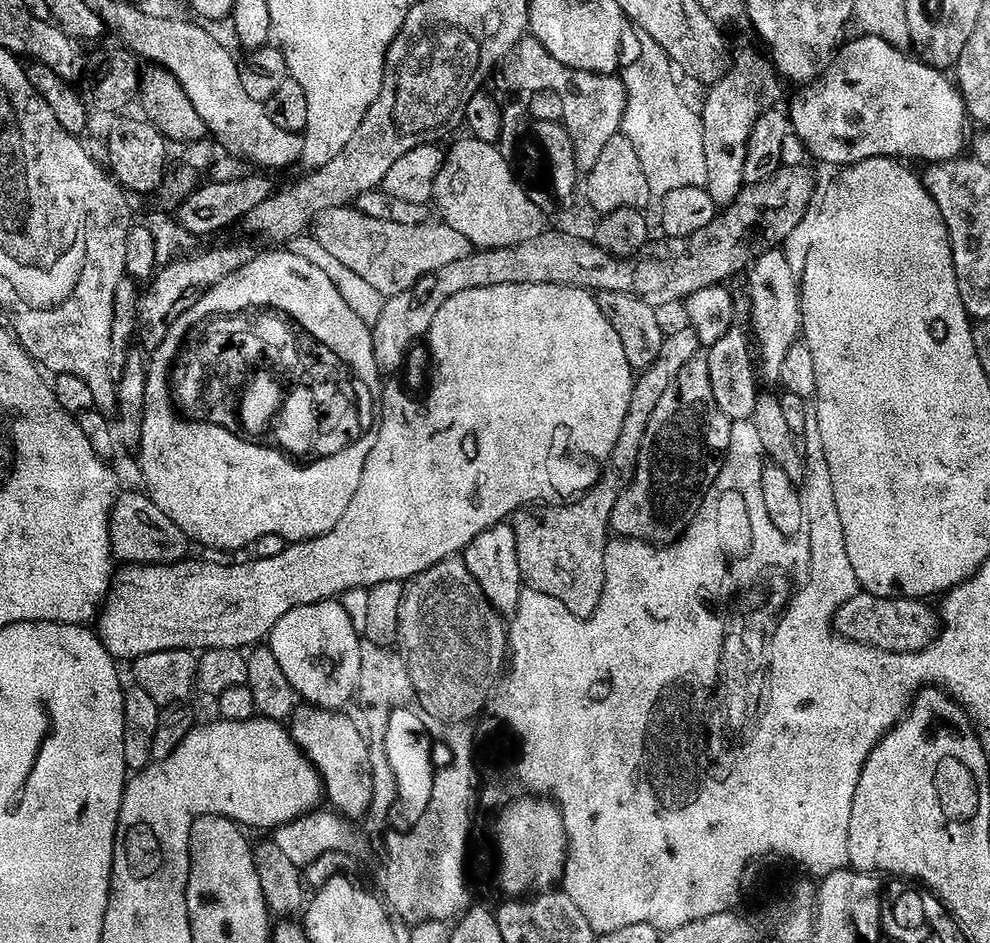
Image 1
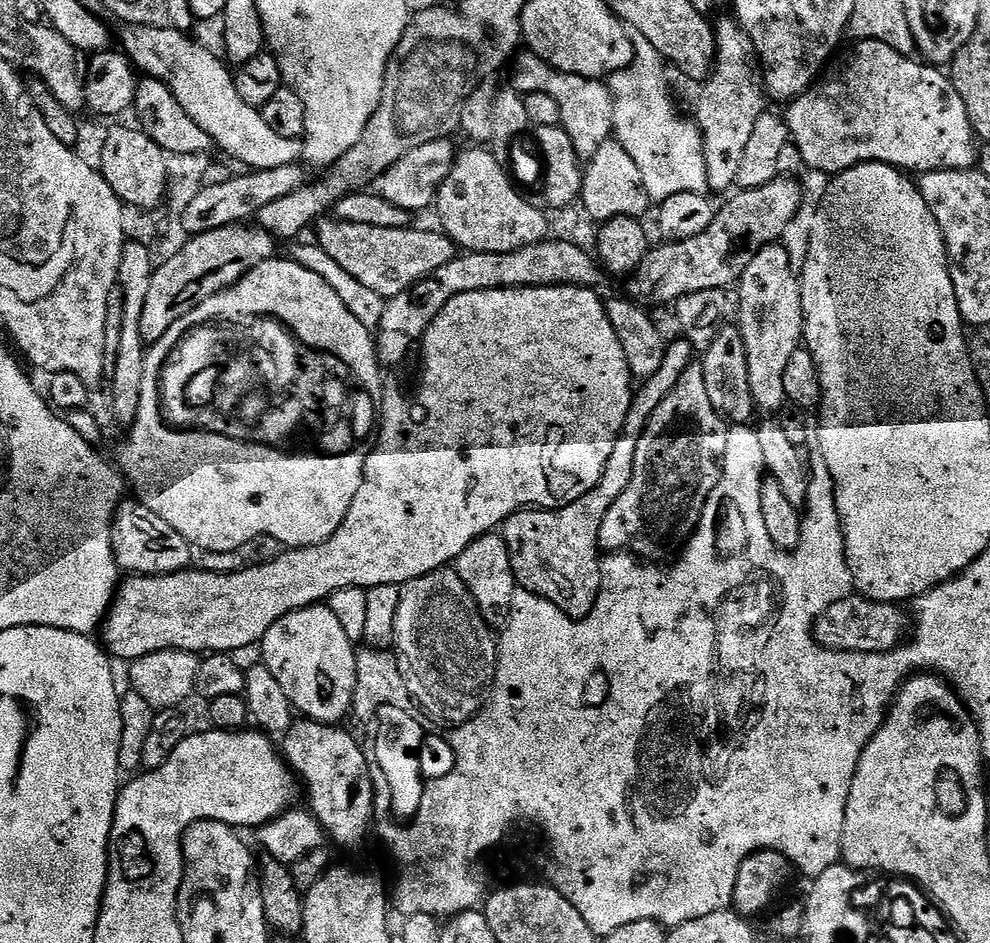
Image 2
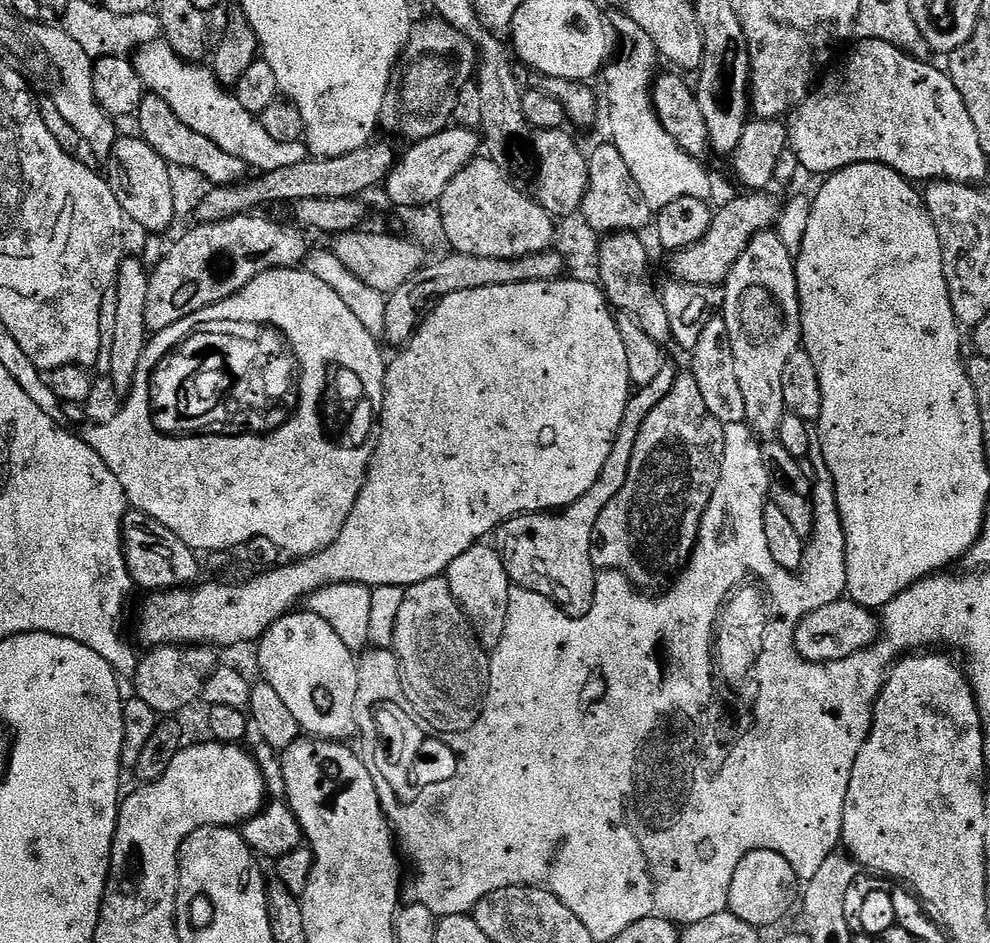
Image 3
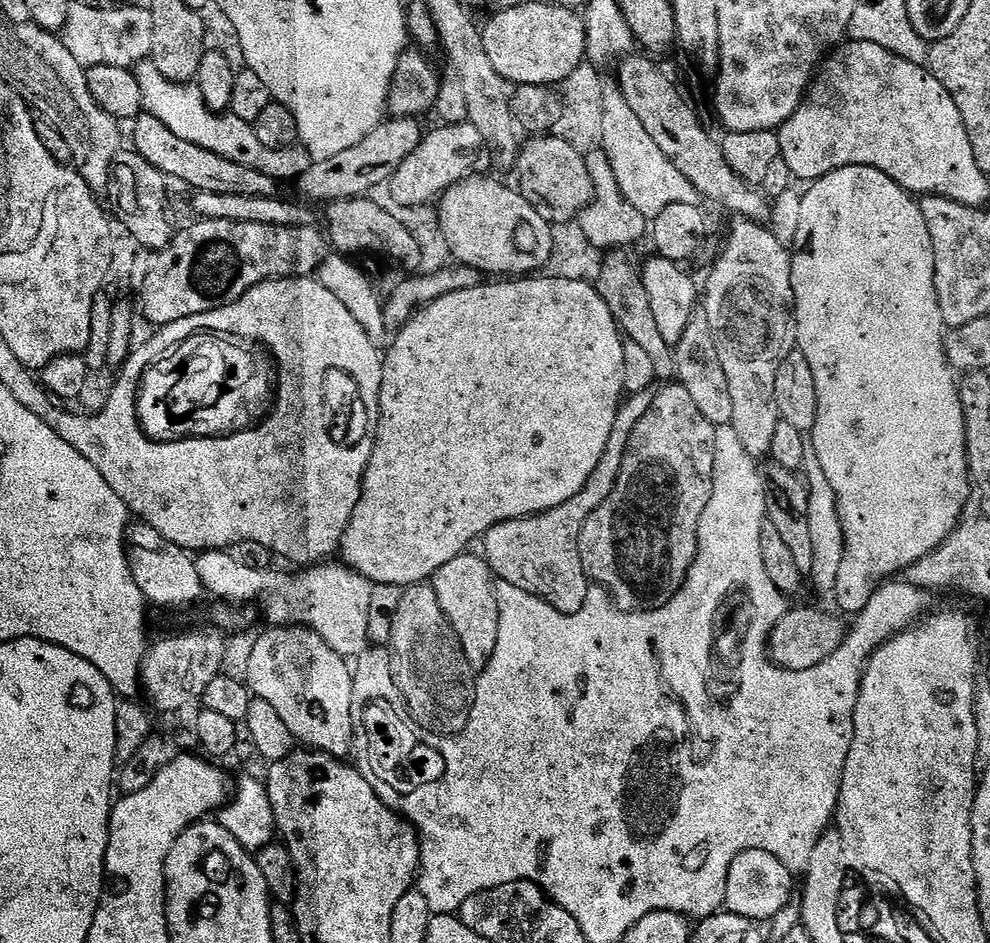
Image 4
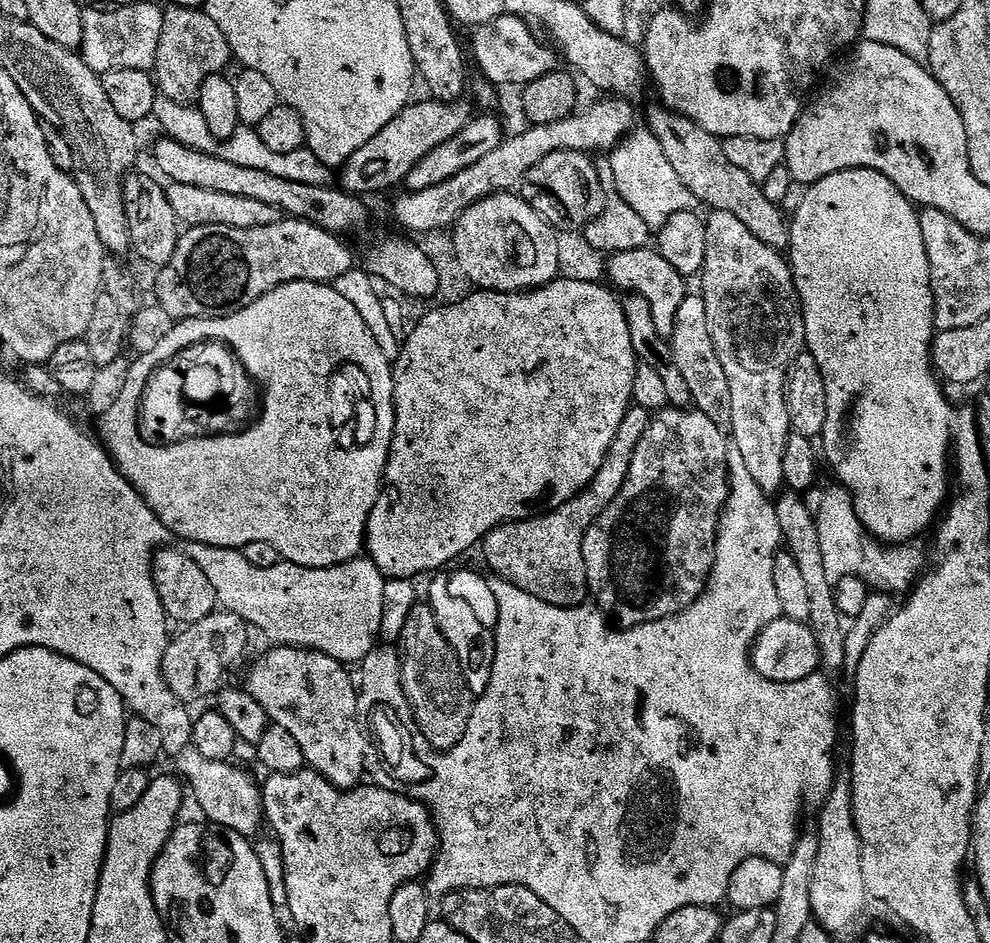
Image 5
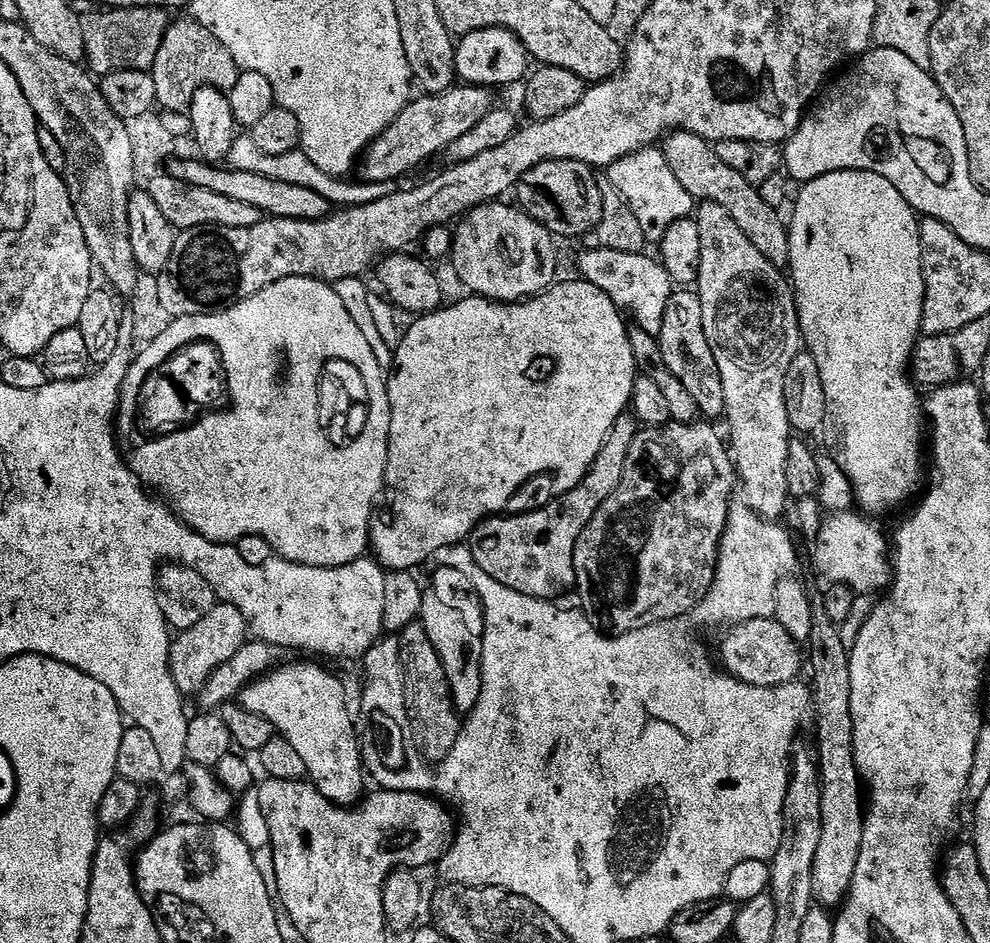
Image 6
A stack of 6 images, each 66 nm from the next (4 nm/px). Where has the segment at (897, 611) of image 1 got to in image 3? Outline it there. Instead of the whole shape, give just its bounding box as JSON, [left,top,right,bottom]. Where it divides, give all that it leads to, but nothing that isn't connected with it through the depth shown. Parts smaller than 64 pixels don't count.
[796,598,881,664]

